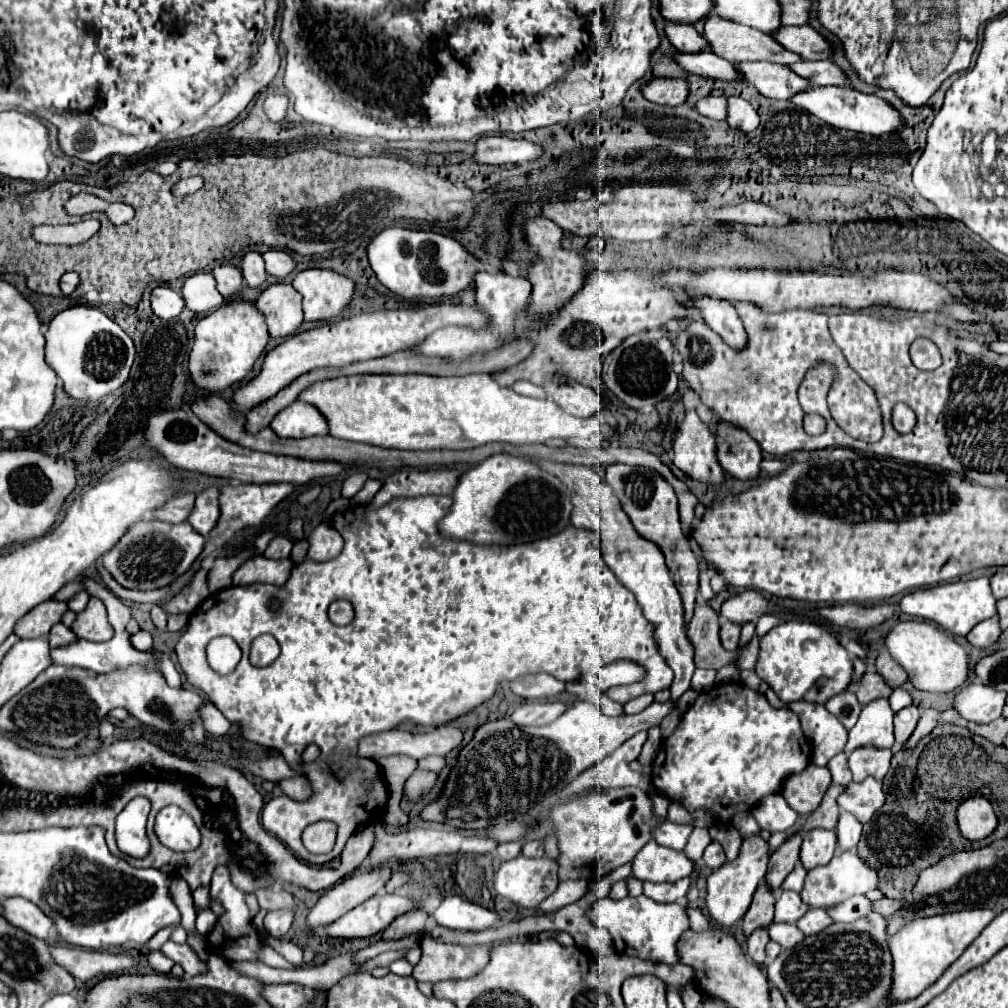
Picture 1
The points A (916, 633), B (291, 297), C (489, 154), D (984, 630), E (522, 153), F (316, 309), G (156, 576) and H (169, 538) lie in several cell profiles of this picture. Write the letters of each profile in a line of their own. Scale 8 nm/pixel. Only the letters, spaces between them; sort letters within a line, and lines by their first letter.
A
B
C E
D
F
G H

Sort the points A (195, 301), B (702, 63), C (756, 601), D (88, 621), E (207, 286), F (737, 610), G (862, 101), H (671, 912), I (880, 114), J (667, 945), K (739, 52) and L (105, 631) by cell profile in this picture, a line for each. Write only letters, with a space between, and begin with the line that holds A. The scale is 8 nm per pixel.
A E
B
C F
D L
G I
H J
K

